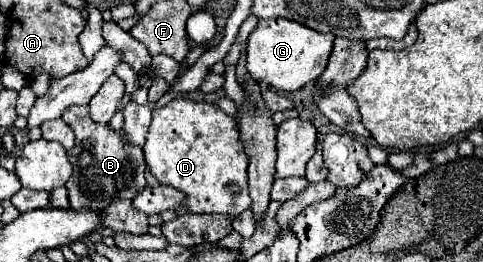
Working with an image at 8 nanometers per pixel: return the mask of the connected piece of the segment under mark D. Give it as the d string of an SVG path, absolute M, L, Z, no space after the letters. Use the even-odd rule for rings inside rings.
M173 98L163 108L155 108L143 150L145 162L153 176L161 184L169 184L187 196L185 208L189 212L219 212L237 216L251 206L251 198L247 194L249 158L245 158L245 146L241 146L241 138L237 138L237 118L225 114L219 106L209 102L197 102L191 98Z

